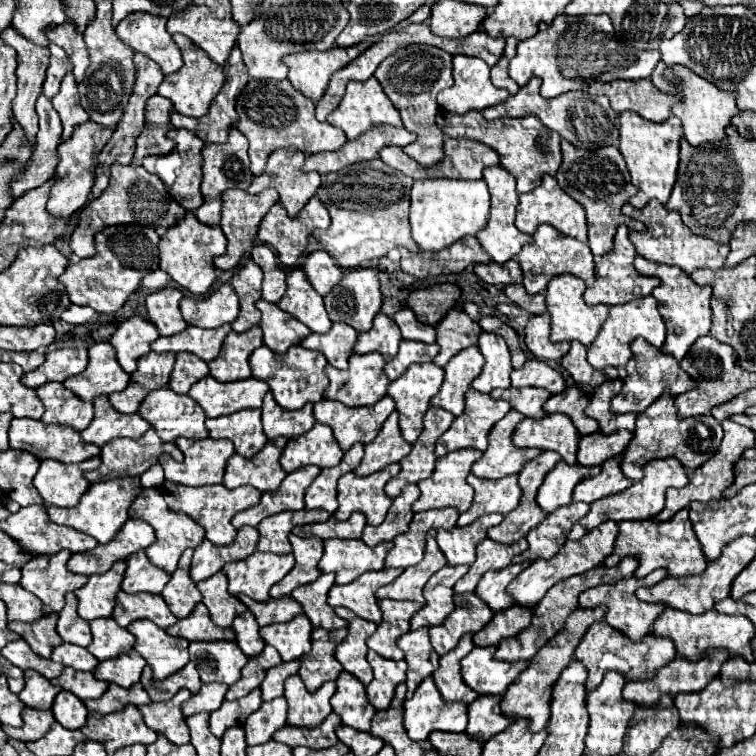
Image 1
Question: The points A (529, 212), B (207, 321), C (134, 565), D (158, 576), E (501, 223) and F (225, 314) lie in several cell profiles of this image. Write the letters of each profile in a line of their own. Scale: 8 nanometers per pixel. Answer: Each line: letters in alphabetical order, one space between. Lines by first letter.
A
B F
C D
E

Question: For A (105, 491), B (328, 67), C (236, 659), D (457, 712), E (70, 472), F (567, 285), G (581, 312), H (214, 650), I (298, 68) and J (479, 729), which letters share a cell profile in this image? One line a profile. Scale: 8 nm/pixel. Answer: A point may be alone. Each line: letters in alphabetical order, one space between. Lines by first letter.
A
B I
C H
D
E
F G
J

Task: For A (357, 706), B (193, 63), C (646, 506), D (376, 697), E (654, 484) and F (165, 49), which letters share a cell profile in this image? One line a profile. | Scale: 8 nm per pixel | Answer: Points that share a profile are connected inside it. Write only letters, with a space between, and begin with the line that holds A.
A
B
C E
D
F

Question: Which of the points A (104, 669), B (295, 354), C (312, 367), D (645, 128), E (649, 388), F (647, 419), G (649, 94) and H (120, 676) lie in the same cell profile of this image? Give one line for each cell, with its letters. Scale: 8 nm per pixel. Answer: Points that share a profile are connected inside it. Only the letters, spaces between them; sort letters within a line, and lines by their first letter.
A H
B C
D
E
F
G

